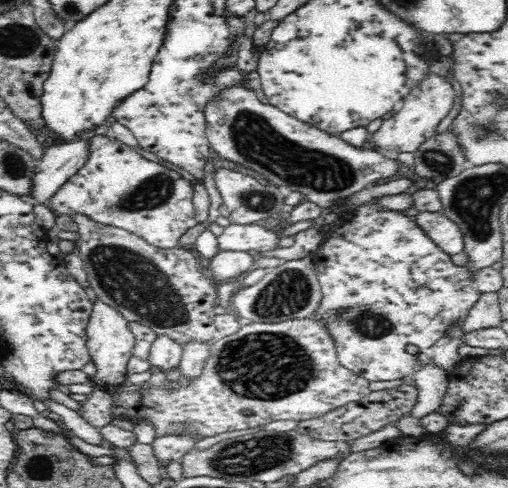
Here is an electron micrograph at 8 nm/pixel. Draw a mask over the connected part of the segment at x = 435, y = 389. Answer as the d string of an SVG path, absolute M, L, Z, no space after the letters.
M429 362L427 366L417 368L411 378L416 382L418 398L409 414L420 419L437 411L448 389L448 371Z

